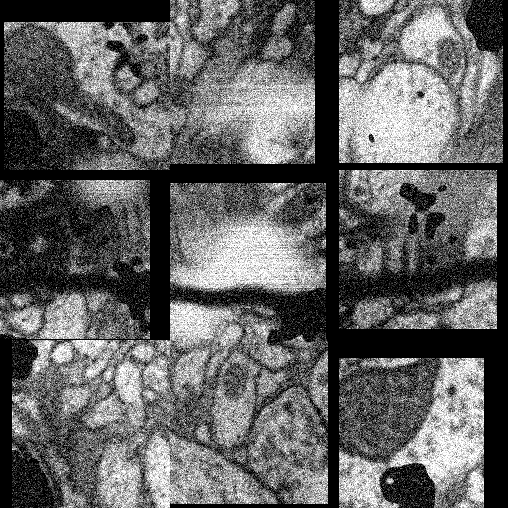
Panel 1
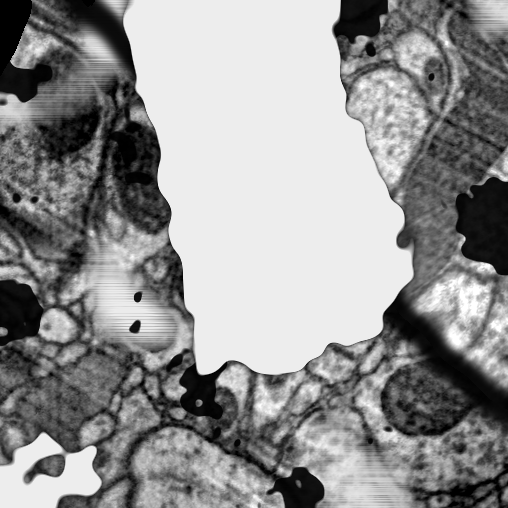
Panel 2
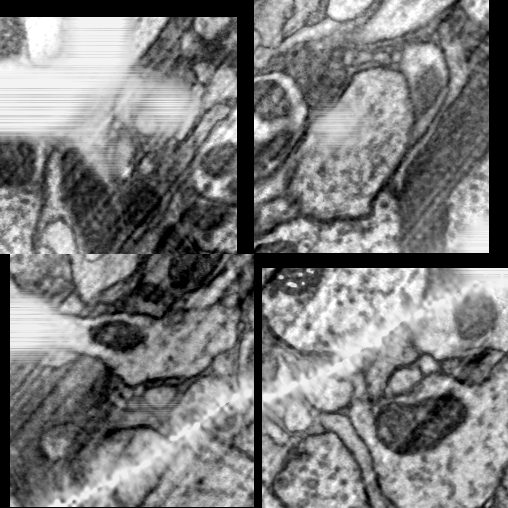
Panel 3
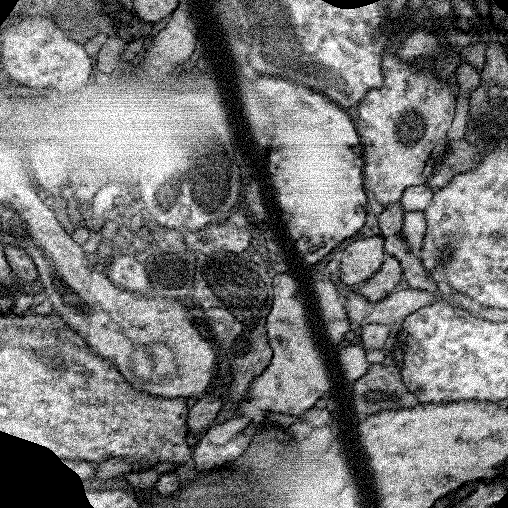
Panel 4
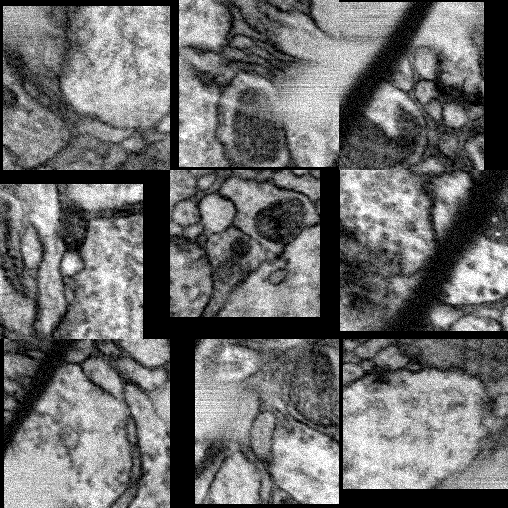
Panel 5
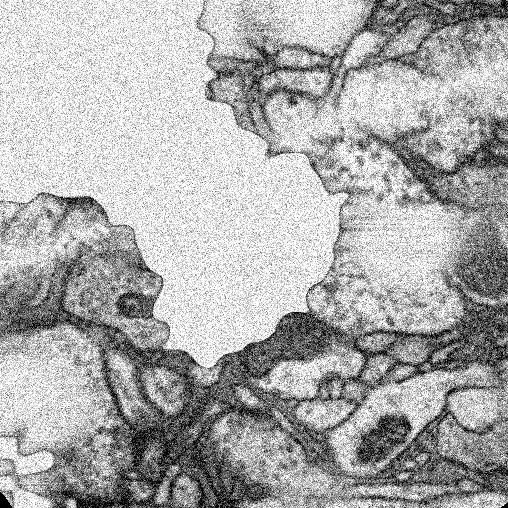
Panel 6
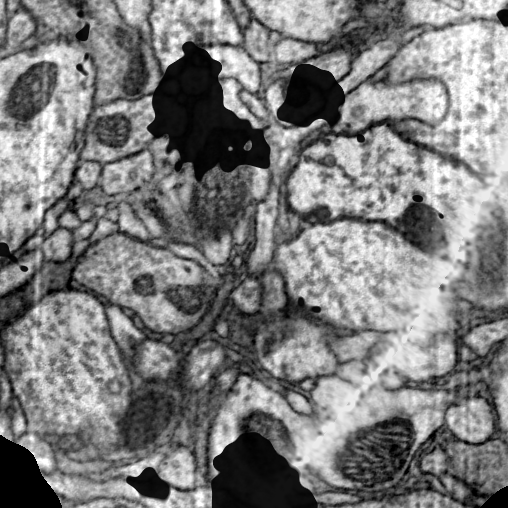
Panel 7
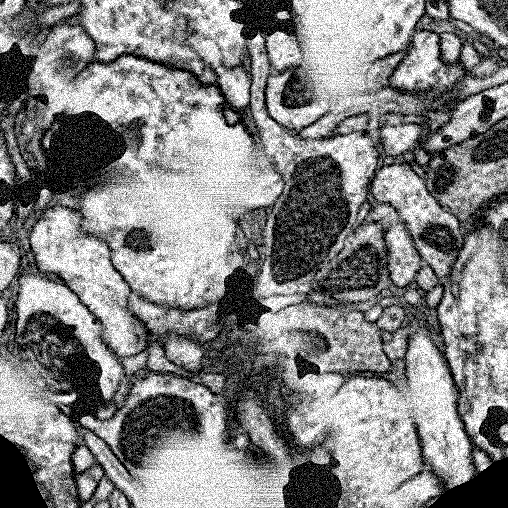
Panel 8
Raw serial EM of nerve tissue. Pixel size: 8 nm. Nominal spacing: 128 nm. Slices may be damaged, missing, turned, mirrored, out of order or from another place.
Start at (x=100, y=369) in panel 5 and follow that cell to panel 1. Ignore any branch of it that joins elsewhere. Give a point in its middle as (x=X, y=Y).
(x=375, y=305)

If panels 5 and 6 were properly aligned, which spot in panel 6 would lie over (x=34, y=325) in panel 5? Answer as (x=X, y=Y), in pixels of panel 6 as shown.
(x=155, y=435)

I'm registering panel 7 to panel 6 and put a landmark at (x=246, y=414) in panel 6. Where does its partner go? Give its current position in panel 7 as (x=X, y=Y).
(x=258, y=398)

